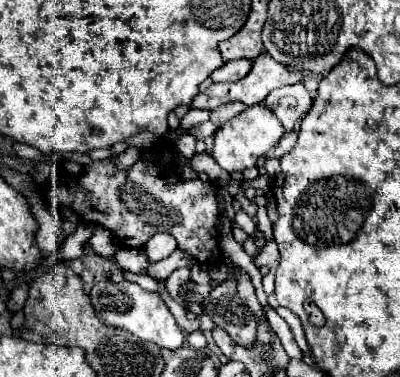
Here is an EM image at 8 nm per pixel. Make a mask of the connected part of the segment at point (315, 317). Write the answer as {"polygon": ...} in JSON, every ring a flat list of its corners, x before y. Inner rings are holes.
{"polygon":[[310,300,304,302,304,310,306,310,306,314,314,326,324,326,324,316,322,316,320,308,314,306,314,302,310,302]]}

